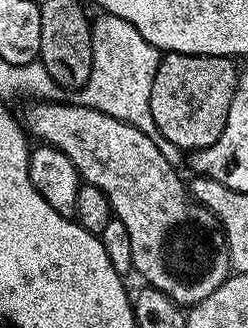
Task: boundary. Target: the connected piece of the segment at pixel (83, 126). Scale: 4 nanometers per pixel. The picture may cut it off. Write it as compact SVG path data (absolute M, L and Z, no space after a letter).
M37 100L25 110L25 118L23 114L23 125L34 139L40 140L42 143L59 148L59 152L63 152L63 156L67 156L67 160L71 160L71 164L75 164L77 175L81 177L82 183L87 186L99 188L99 192L103 192L103 196L109 201L109 208L112 217L123 220L123 225L127 227L127 233L131 235L131 260L133 261L133 269L139 275L145 277L144 281L148 285L154 286L159 292L163 292L167 296L171 296L171 300L175 300L182 308L190 308L197 302L203 301L207 296L211 296L213 292L224 284L231 275L231 267L229 264L229 249L227 248L227 240L225 239L225 231L221 229L221 223L217 220L217 215L212 214L206 206L195 201L192 193L181 183L181 178L177 175L175 167L169 163L169 158L160 149L162 148L158 142L151 140L143 132L139 132L139 128L135 128L131 124L127 124L123 120L119 120L115 116L107 116L98 110L92 110L80 104L68 106L62 100Z

